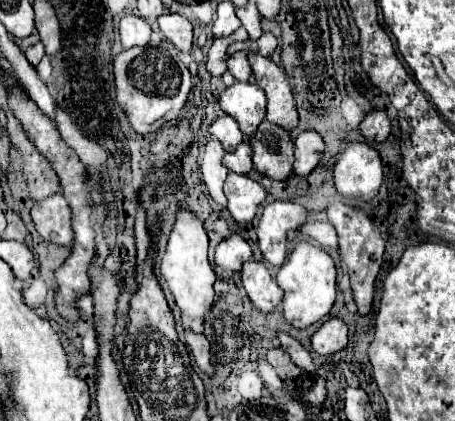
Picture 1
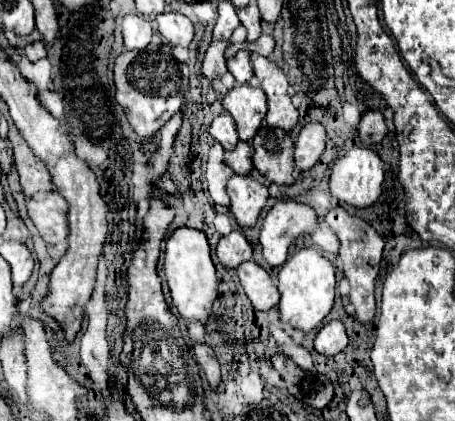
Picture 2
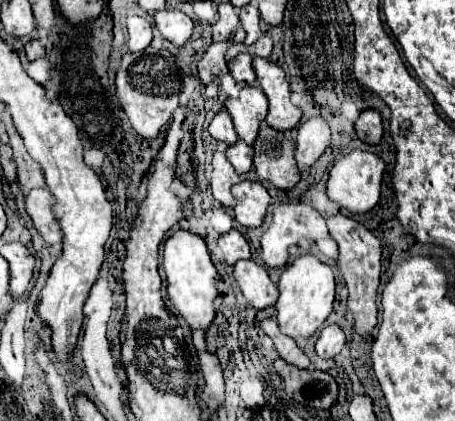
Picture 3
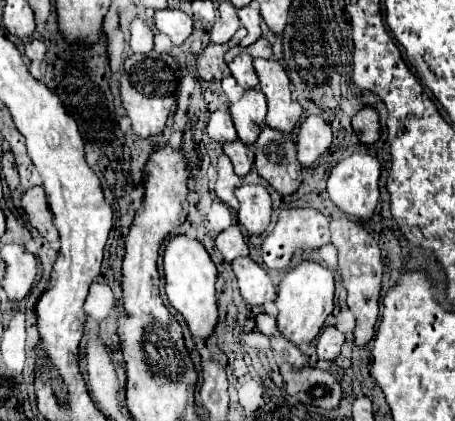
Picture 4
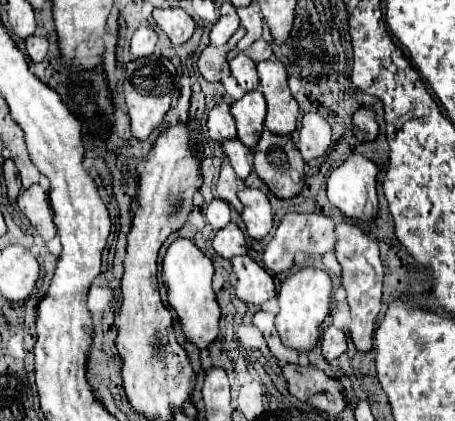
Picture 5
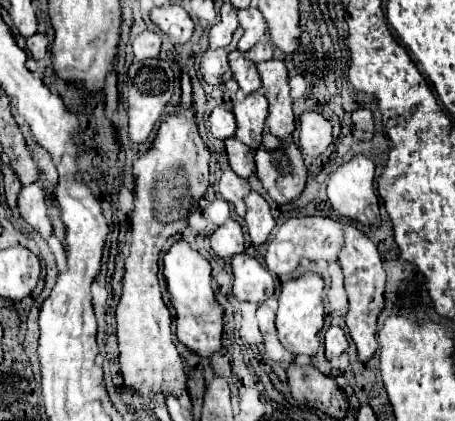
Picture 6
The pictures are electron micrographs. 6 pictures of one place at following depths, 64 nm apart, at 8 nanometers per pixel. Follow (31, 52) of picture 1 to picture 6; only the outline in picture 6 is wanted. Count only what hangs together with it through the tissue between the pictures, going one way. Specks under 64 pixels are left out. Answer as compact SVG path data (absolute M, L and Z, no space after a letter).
M34 34L34 36L26 38L26 46L36 60L42 60L46 56L46 50L48 50L48 40L42 34Z

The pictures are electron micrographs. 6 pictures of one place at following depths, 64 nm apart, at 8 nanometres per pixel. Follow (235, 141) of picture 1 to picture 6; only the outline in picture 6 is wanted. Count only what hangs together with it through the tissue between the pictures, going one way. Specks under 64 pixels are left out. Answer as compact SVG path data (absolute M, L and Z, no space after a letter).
M216 106L210 114L210 132L220 138L220 140L226 140L226 138L232 138L234 132L236 132L236 118L232 114L230 108L222 108L222 106Z

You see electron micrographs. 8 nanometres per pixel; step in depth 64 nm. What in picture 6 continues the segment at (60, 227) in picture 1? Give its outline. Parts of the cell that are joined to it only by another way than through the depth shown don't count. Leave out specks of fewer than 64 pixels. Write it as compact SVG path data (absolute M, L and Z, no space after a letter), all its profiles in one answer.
M38 184L24 186L18 194L18 208L20 216L44 238L52 236L52 222L48 216L48 208L44 204L44 192Z

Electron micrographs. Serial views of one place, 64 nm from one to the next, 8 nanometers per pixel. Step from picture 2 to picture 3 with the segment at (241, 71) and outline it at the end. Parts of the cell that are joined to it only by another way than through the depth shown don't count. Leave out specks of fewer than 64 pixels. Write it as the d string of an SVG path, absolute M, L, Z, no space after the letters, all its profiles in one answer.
M242 52L234 60L230 60L228 68L240 86L252 86L256 82L256 74L252 68L252 56L248 52Z

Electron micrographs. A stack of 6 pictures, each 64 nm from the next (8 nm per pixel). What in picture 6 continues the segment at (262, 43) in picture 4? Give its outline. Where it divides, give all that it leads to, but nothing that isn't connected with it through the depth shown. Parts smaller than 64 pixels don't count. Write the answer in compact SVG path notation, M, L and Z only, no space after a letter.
M258 42L252 50L248 50L248 52L244 52L242 56L246 56L246 58L250 58L250 60L254 60L254 62L262 62L262 60L270 60L272 58L272 44L262 44L262 42Z

